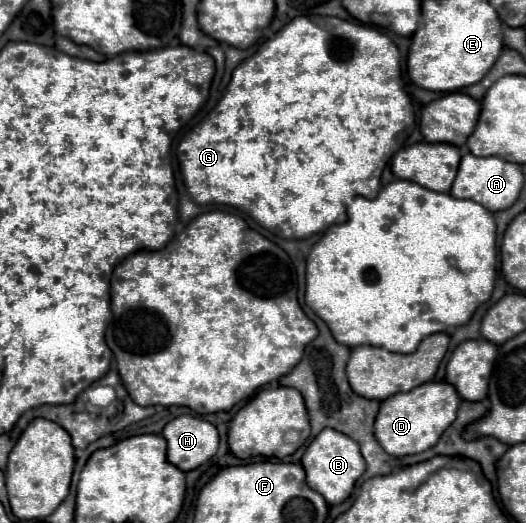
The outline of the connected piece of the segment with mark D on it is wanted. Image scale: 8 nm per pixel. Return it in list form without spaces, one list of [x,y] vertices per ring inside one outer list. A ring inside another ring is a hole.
[[[427,382],[413,388],[411,392],[399,392],[381,402],[375,420],[375,438],[381,448],[391,456],[425,452],[427,448],[437,444],[447,426],[453,424],[459,402],[461,398],[457,396],[457,390],[447,382]]]

